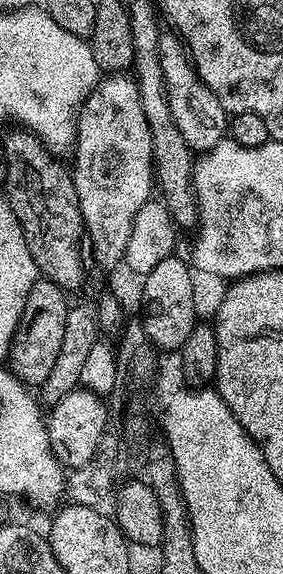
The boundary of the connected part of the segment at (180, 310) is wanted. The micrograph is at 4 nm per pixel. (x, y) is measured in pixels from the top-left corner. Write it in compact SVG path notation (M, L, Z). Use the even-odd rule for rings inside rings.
M173 254L164 258L141 281L143 282L141 321L144 334L148 334L155 349L162 351L163 348L166 352L174 353L182 349L184 342L188 342L188 334L192 334L196 323L196 317L194 317L195 273L191 265L178 256L178 254Z

